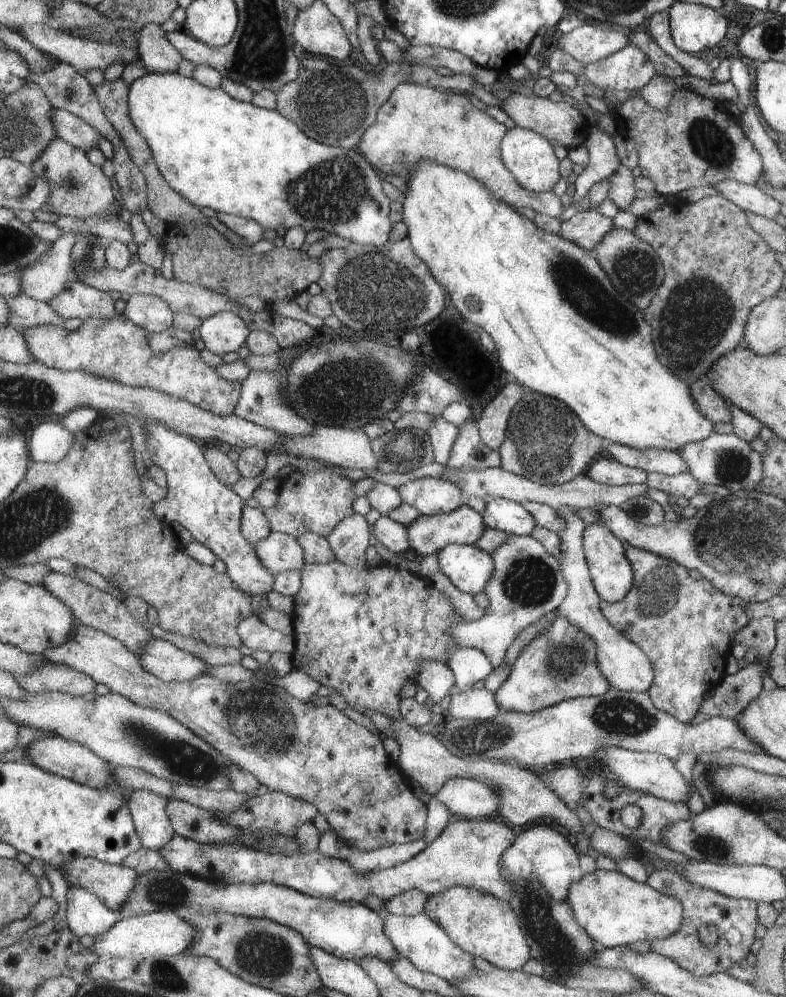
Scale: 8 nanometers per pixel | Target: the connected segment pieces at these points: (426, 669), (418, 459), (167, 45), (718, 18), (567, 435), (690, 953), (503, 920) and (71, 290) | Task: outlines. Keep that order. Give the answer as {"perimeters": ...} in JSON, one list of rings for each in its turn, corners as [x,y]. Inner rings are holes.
{"perimeters":[[[[429,659],[422,662],[416,681],[429,693],[433,703],[444,703],[446,692],[454,683],[454,676],[444,662]]],[[[409,427],[386,432],[372,441],[378,457],[378,470],[387,472],[414,472],[434,461],[433,443],[427,430]]],[[[149,23],[139,34],[141,60],[149,73],[179,73],[183,55],[166,36],[158,24]]],[[[675,1],[668,9],[670,35],[674,45],[694,55],[725,36],[728,20],[713,7]]],[[[525,390],[523,396],[511,409],[506,422],[505,440],[498,448],[502,458],[500,467],[503,470],[515,473],[531,482],[542,484],[561,484],[576,474],[585,473],[597,454],[602,454],[603,439],[589,432],[579,417],[563,402],[550,396],[541,396],[538,392]]],[[[671,868],[651,871],[646,881],[653,890],[677,899],[683,907],[680,927],[669,936],[654,938],[650,945],[651,951],[673,959],[677,966],[701,976],[723,973],[731,965],[738,964],[747,954],[753,942],[753,930],[759,924],[759,919],[755,916],[758,904],[749,899],[726,897],[721,893],[691,884]],[[705,924],[714,925],[718,934],[718,939],[712,946],[703,946],[697,939],[697,928]]],[[[455,885],[454,887],[428,895],[426,907],[424,910],[433,922],[439,924],[449,935],[454,943],[472,957],[479,956],[483,960],[487,960],[498,969],[506,971],[519,971],[524,962],[530,957],[530,948],[528,941],[524,937],[523,931],[520,929],[519,918],[517,912],[509,906],[507,901],[497,900],[493,895],[485,894],[473,887]]],[[[77,279],[71,280],[68,287],[48,300],[48,303],[64,318],[112,319],[121,317],[117,314],[115,300],[108,291],[89,286]]]]}

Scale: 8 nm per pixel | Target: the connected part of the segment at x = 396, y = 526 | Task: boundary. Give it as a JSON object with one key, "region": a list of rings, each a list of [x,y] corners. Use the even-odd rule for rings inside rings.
{"region":[[[383,514],[370,526],[372,528],[369,535],[372,535],[389,552],[413,556],[409,542],[409,531],[404,524]]]}

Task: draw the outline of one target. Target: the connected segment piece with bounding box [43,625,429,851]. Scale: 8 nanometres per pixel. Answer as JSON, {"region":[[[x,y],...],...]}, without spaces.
{"region":[[[77,625],[72,637],[55,648],[47,649],[43,654],[52,663],[71,666],[84,672],[99,684],[105,684],[111,692],[122,694],[142,707],[159,709],[173,715],[228,756],[233,763],[251,771],[262,785],[268,786],[272,791],[286,792],[313,803],[327,820],[330,829],[350,847],[374,851],[421,840],[425,836],[425,824],[429,816],[427,805],[415,794],[411,778],[387,754],[383,736],[369,732],[365,726],[357,724],[335,706],[312,706],[312,703],[295,698],[279,686],[253,678],[233,683],[201,675],[183,682],[165,682],[145,670],[137,655],[124,642],[89,625]]]}

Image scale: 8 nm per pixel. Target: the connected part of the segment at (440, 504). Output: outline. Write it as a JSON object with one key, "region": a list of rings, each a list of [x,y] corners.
{"region":[[[422,477],[406,482],[397,489],[403,500],[419,510],[421,515],[440,515],[451,512],[461,506],[459,502],[460,490],[447,479]]]}

